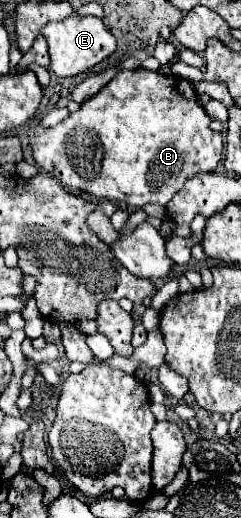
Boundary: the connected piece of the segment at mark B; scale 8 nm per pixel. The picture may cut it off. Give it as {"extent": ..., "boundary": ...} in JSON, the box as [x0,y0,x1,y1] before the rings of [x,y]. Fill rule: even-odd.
{"extent":[29,68,223,208],"boundary":[[[137,68],[137,70],[121,70],[107,86],[103,86],[93,98],[85,100],[81,104],[81,108],[73,114],[69,114],[65,120],[61,120],[57,126],[45,130],[45,128],[33,128],[29,132],[29,140],[31,140],[31,148],[33,148],[33,158],[37,162],[37,166],[51,174],[55,180],[59,180],[65,188],[77,192],[87,192],[91,196],[97,196],[99,200],[109,200],[109,202],[115,202],[123,208],[141,208],[145,204],[161,204],[165,206],[171,196],[175,192],[179,192],[183,188],[183,182],[187,180],[187,174],[197,174],[197,172],[215,172],[219,160],[221,160],[221,154],[223,154],[223,136],[219,132],[213,132],[209,128],[211,124],[211,118],[205,114],[203,106],[199,104],[195,92],[193,92],[193,86],[189,80],[185,78],[179,78],[179,76],[163,76],[159,72],[151,72],[151,70],[143,70],[143,68]]]}

